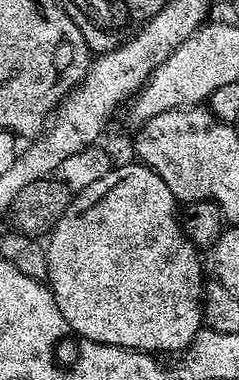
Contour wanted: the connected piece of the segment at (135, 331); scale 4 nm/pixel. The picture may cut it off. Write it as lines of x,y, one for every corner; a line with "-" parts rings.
142,164
135,166
112,165
101,180
89,184
89,188
78,191
72,197
71,203
67,206
66,212
57,220
57,224
51,229
46,239
47,248
47,276
46,285
50,286
53,296
57,300
57,308
61,316
66,320
72,331
79,333
80,339
88,338
94,342
100,342
106,346
120,346
126,350
142,350
146,353
158,355
159,350
176,350
182,352
195,341
201,327
203,326
203,266
199,263
200,251
186,236
183,235
181,225
181,206
176,202
173,192
165,188
165,180
157,176
149,167

